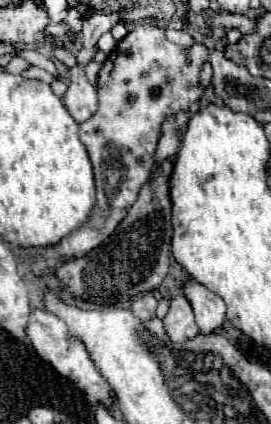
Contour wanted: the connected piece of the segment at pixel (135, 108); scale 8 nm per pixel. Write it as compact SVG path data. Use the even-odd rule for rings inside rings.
M136 22L128 34L118 42L116 50L112 50L100 70L98 76L98 110L94 116L80 124L80 140L88 148L90 162L94 166L94 178L96 178L96 190L98 200L94 206L94 212L86 224L76 228L70 236L66 236L56 246L48 246L44 250L44 256L38 258L32 264L32 270L36 274L56 270L64 258L78 258L86 252L100 246L120 224L120 220L126 216L128 208L134 204L142 184L150 178L154 160L156 160L156 146L162 136L162 120L168 116L180 114L182 108L190 108L190 104L198 102L204 96L204 86L200 84L200 70L202 64L210 58L210 48L202 42L194 42L192 46L178 46L166 38L166 28L150 22Z

